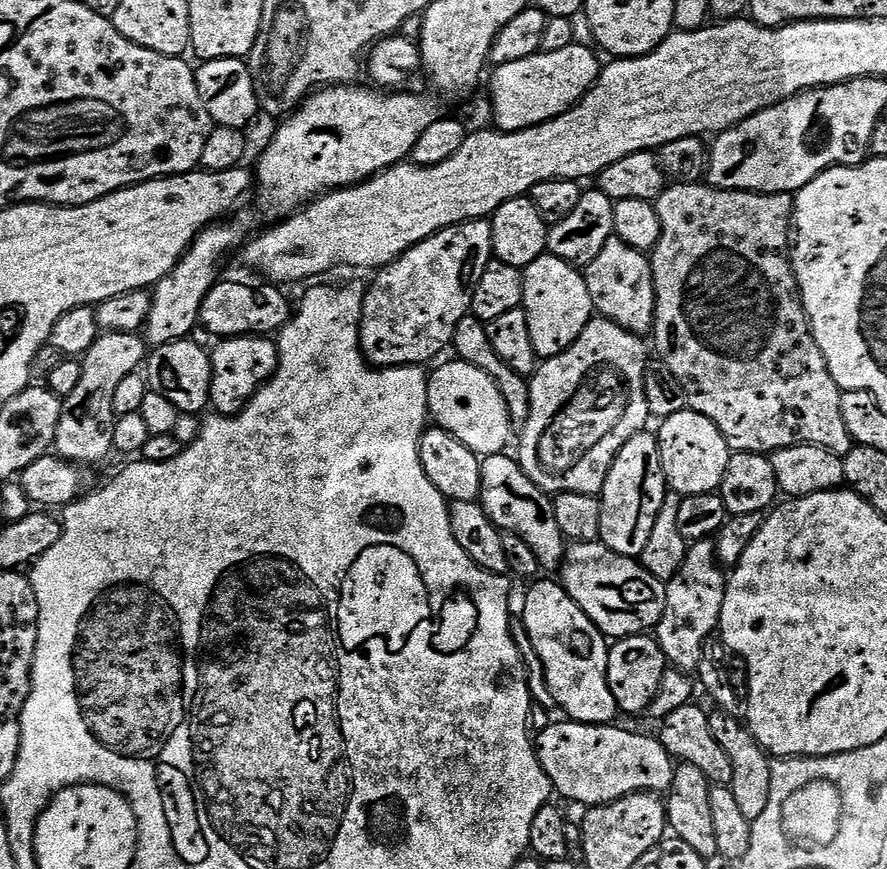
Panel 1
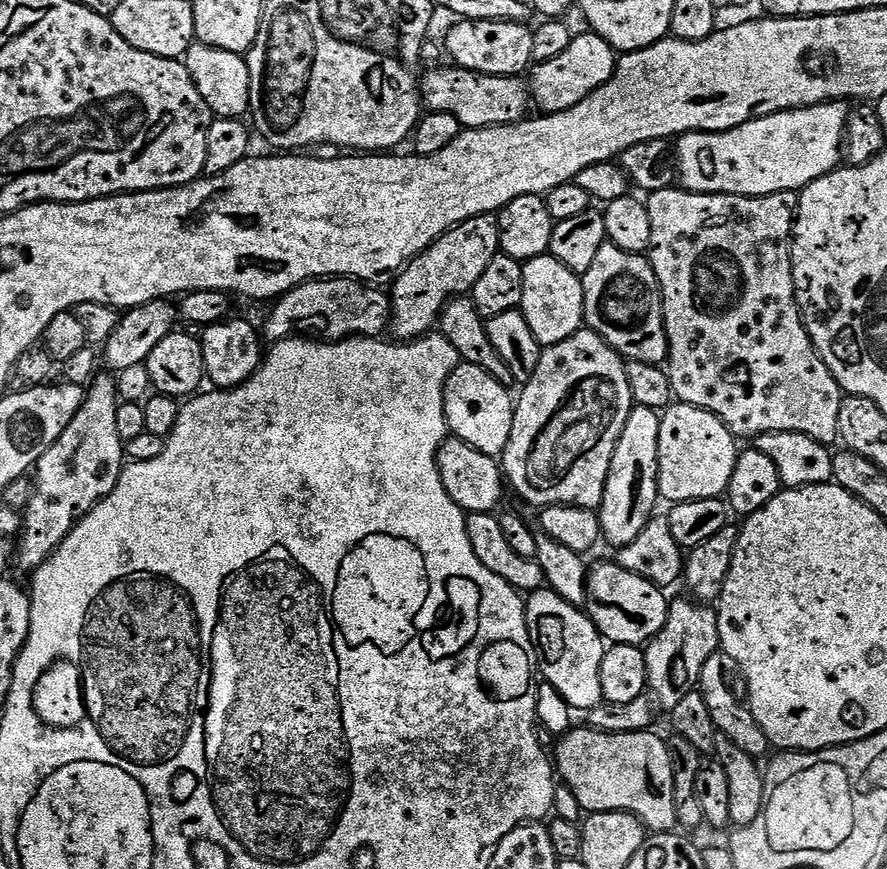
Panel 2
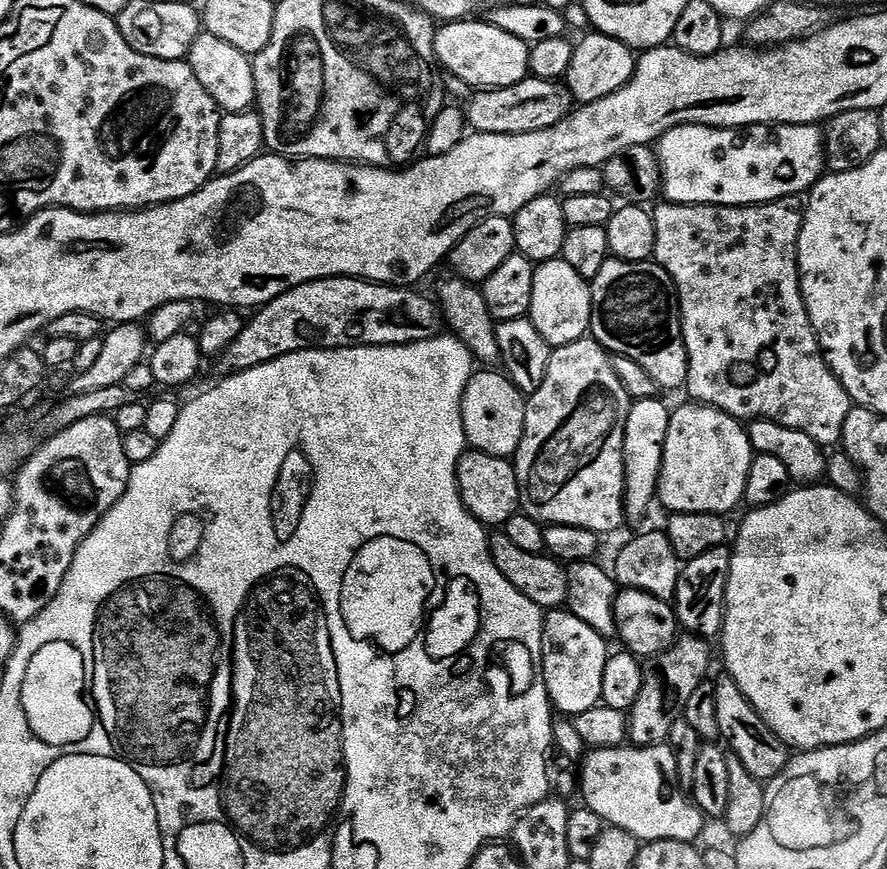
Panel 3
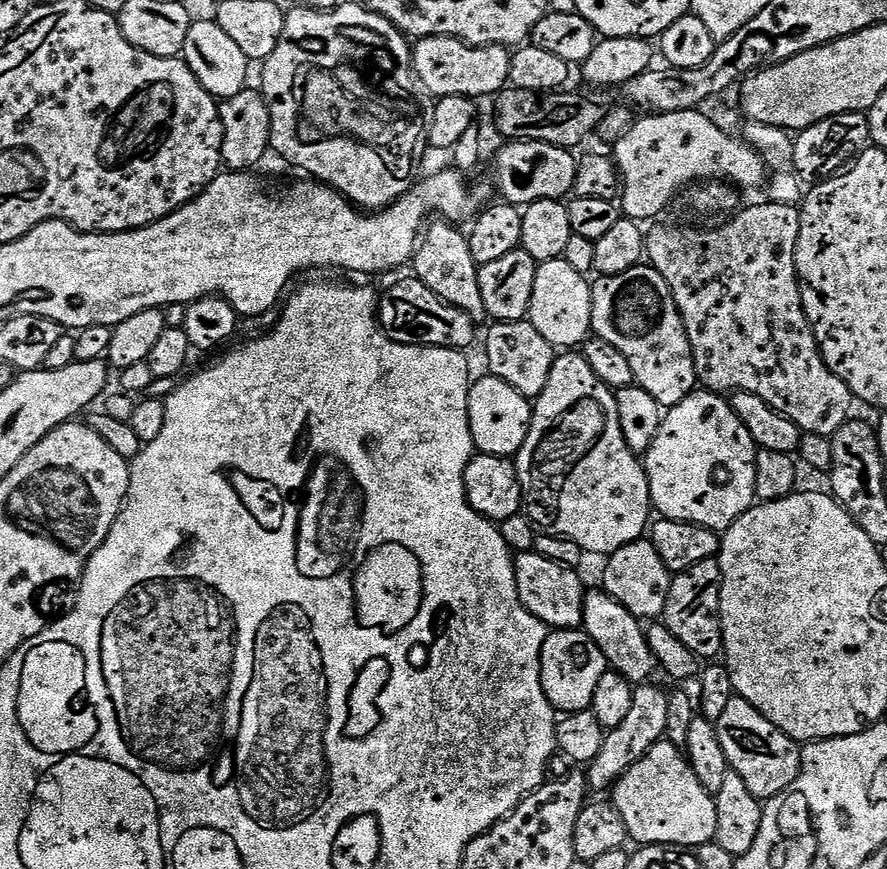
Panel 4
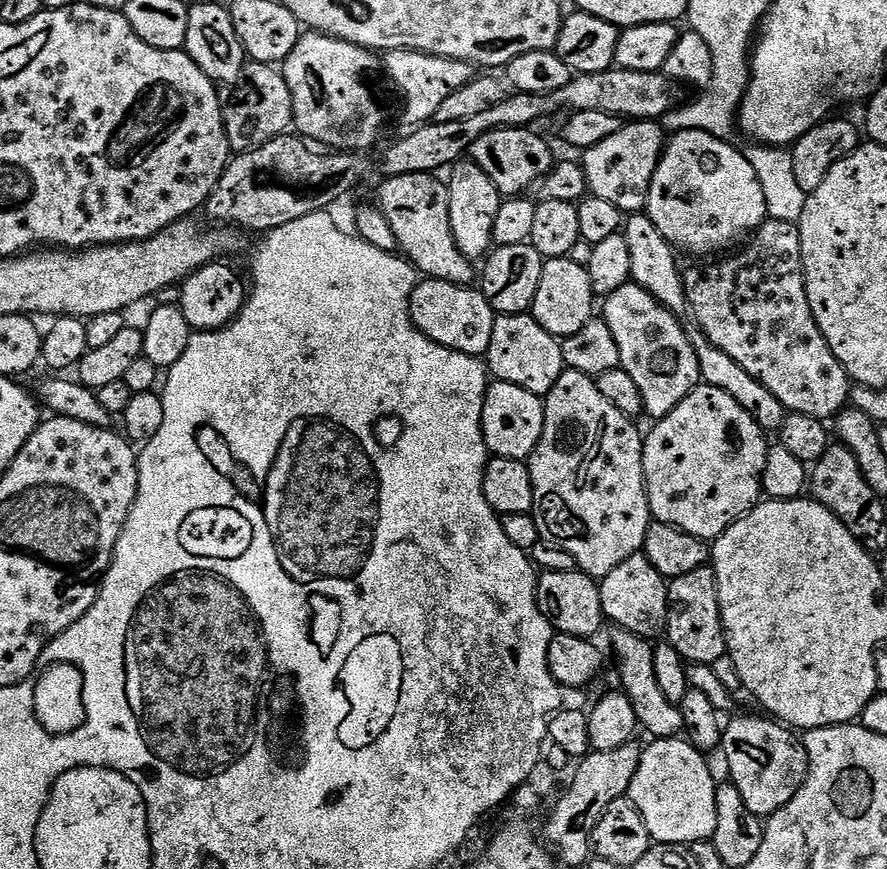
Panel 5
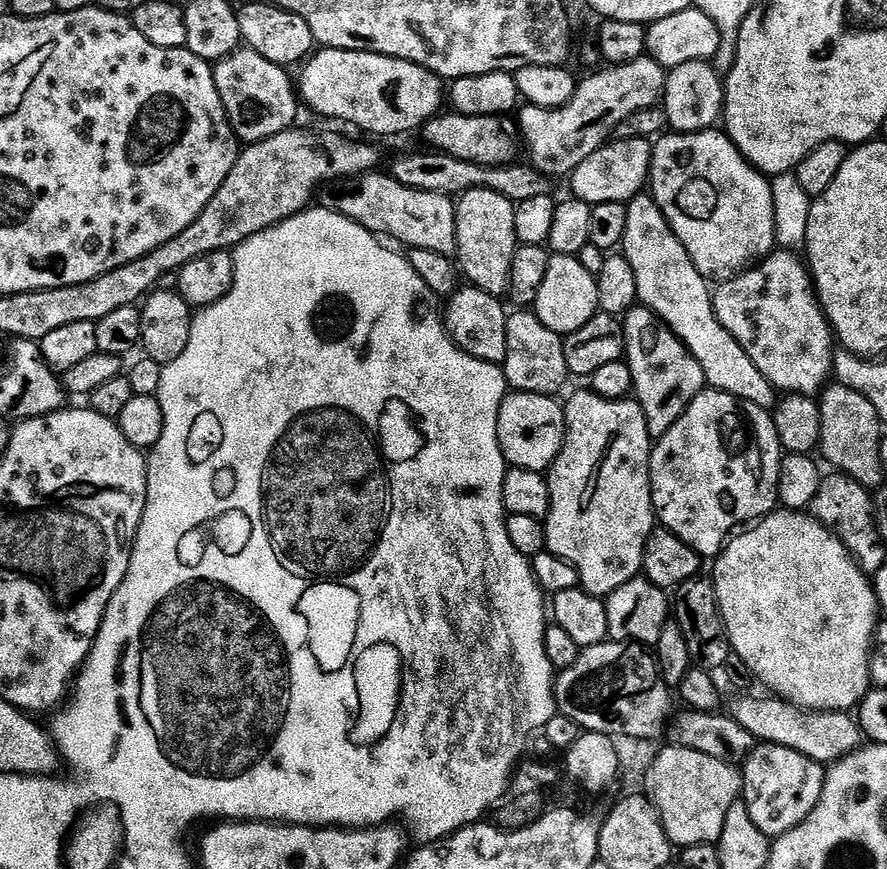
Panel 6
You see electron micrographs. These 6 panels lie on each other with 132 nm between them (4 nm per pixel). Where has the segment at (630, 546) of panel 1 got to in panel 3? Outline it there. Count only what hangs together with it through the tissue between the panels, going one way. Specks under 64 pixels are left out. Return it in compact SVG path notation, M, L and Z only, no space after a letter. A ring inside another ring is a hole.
M660 398L635 401L628 409L624 427L624 506L629 517L640 516L658 496L666 430L670 430L670 408Z

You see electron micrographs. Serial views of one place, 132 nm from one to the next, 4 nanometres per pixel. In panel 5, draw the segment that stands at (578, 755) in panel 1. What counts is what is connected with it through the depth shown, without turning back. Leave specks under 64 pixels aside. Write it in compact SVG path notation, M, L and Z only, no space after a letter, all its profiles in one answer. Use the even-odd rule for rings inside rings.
M656 738L652 745L640 754L640 765L634 774L632 784L628 787L627 799L634 802L638 814L642 814L642 822L646 822L646 830L650 830L653 841L660 846L695 846L708 842L716 835L718 826L718 806L716 805L717 777L712 777L712 768L707 764L705 753L699 752L694 745L684 738Z

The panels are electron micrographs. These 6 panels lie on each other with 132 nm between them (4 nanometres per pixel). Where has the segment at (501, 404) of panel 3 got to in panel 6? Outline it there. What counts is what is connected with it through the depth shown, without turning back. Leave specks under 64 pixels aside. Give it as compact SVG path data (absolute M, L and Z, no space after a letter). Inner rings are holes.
M513 391L498 410L498 442L511 467L547 473L564 445L564 404L542 394Z

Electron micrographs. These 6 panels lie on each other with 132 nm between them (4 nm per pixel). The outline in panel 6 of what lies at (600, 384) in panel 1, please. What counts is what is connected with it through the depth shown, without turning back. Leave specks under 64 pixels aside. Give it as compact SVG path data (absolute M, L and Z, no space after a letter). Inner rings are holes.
M585 390L585 392L574 393L569 400L566 400L564 404L564 445L556 455L552 467L546 473L550 502L548 503L547 517L544 520L544 533L548 539L547 551L570 562L570 566L574 566L574 570L578 570L580 587L591 596L607 598L614 590L618 590L626 582L637 579L641 575L644 566L644 547L653 528L658 524L656 513L652 510L652 487L650 486L650 458L653 447L654 438L648 432L648 419L642 406L637 404L635 399L607 400L594 391Z

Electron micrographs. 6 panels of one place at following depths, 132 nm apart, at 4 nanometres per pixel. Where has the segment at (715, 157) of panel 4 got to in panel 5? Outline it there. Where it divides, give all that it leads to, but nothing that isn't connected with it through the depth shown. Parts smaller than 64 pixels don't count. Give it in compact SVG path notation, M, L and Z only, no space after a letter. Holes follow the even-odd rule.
M638 120L625 123L618 134L602 138L583 153L582 163L586 170L586 182L591 195L614 202L625 214L640 214L648 203L648 191L666 145L665 129L655 120Z

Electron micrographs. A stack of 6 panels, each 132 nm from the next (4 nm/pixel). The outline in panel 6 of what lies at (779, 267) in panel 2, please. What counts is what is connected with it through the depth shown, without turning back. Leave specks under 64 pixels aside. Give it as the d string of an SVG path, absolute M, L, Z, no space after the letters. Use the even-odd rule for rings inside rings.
M792 250L773 251L755 266L717 283L712 305L718 322L734 334L738 346L750 354L750 362L776 389L784 394L815 397L833 375L834 333L820 306L810 269L796 256Z

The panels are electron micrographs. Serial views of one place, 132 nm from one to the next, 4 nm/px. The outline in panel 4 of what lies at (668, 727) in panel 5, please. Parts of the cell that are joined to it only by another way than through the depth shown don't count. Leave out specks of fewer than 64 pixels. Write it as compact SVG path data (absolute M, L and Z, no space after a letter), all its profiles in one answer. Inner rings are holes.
M585 591L582 628L590 638L594 638L611 671L622 674L636 686L653 679L652 671L657 671L658 665L648 645L645 625L634 614L630 614L630 610L626 610L626 606L622 606L622 602L618 602L609 592Z

